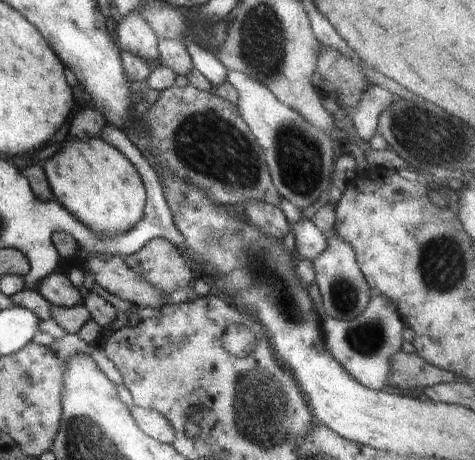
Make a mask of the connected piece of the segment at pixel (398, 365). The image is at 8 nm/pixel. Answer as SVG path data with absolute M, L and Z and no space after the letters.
M398 350L389 360L391 375L388 375L386 389L400 395L422 397L425 388L440 383L452 383L458 378L436 365L426 362L419 353Z

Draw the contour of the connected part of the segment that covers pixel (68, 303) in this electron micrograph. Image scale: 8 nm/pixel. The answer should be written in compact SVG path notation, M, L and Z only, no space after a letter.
M52 271L39 282L35 291L58 309L75 307L83 300L79 289L72 285L68 275L62 272Z

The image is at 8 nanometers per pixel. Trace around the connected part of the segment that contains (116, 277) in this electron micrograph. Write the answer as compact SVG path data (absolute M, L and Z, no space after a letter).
M95 254L86 257L88 271L94 274L97 282L106 292L128 300L136 306L158 308L162 306L162 298L158 298L158 290L142 280L130 266L126 266L120 254Z

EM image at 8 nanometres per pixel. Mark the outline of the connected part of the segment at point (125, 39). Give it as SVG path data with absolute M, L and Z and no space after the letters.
M137 12L130 13L118 24L116 46L146 59L152 66L161 63L157 39L148 23Z

